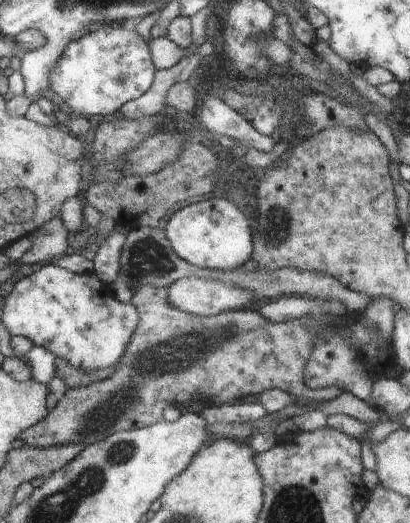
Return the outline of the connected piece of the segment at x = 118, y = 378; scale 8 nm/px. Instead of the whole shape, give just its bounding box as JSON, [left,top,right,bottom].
[21,286,342,448]

